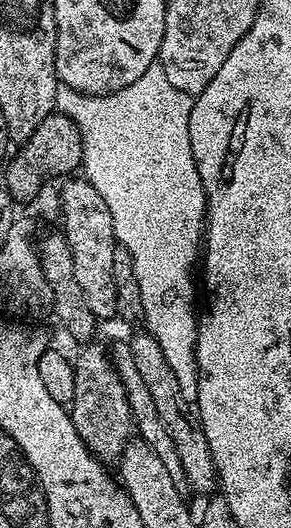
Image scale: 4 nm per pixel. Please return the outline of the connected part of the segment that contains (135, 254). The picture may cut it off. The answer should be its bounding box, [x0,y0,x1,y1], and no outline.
[56,62,206,402]

